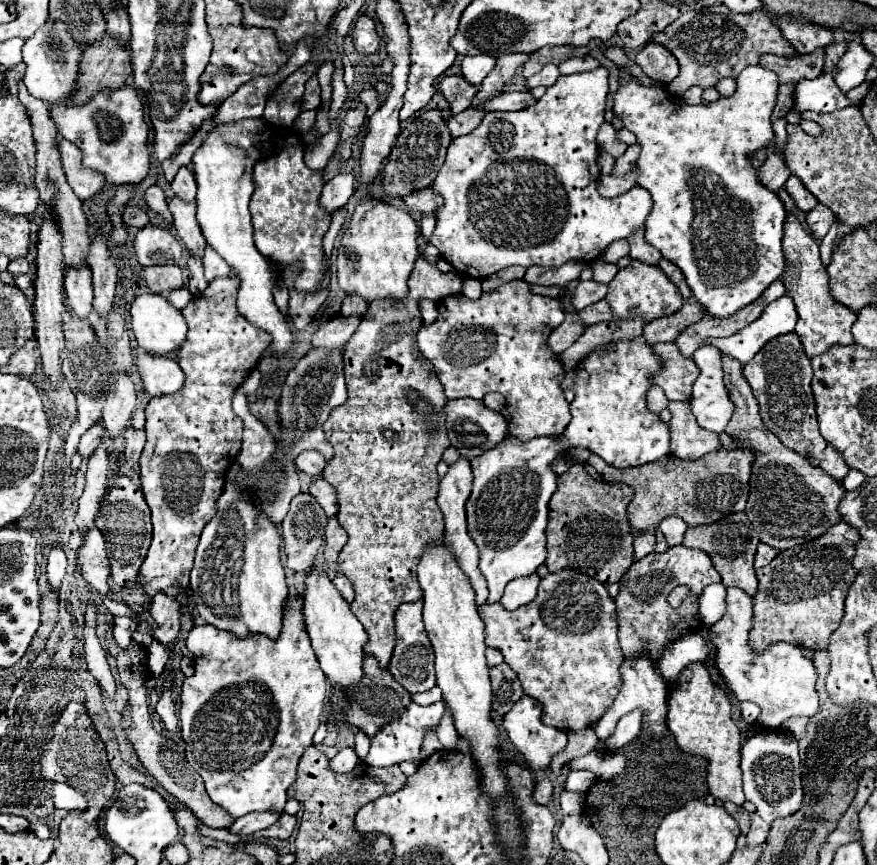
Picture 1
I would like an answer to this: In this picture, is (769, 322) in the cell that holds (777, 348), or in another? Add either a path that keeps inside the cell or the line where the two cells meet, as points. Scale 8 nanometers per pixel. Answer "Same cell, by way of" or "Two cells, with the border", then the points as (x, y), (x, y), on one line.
Two cells, with the border (743, 366), (750, 362), (754, 355), (772, 339), (795, 332)

